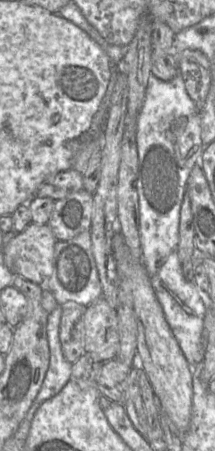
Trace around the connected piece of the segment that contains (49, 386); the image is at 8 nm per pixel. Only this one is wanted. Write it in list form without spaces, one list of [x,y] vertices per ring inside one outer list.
[[[62,305],[56,306],[48,315],[47,338],[50,363],[42,386],[34,402],[43,403],[58,394],[72,377],[72,363],[66,360],[60,341]]]

